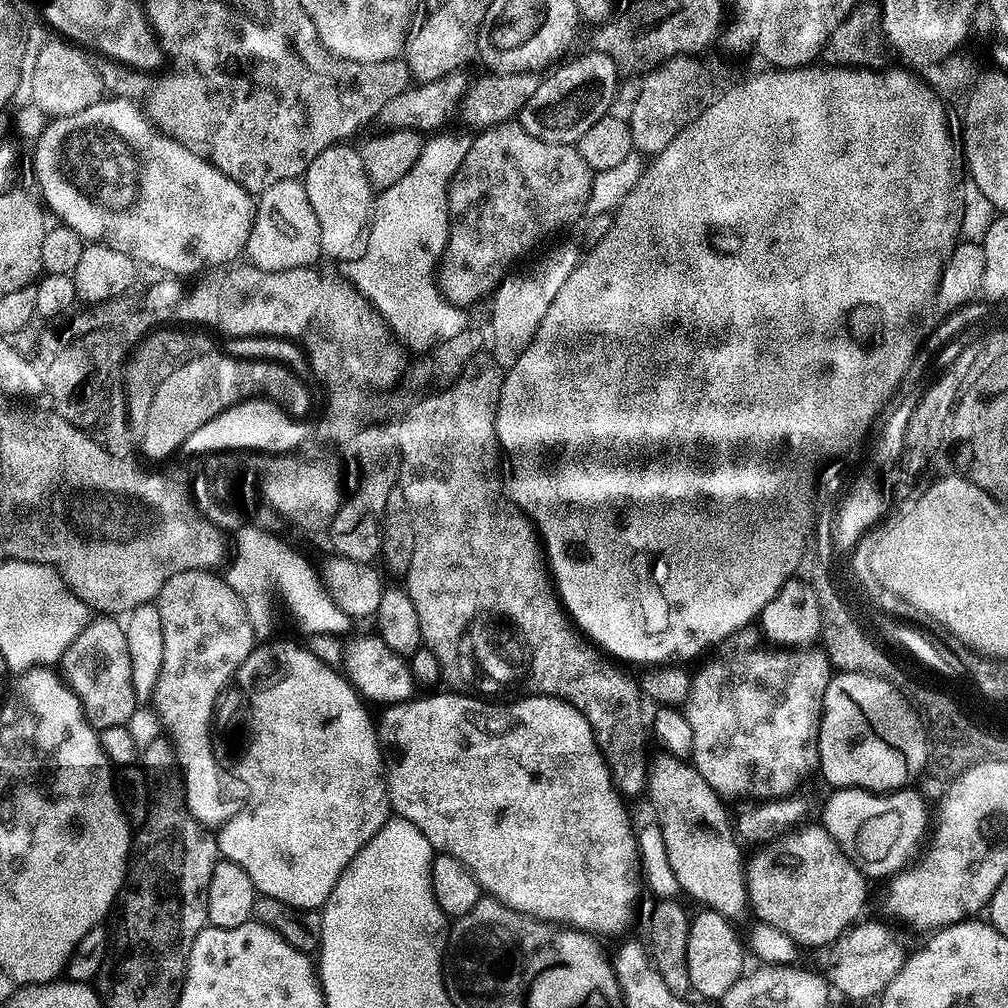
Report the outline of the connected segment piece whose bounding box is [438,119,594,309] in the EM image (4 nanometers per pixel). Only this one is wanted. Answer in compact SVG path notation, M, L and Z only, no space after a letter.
M515 119L485 127L481 132L466 150L466 158L462 158L462 166L458 166L448 188L448 245L438 266L438 283L444 295L462 309L478 303L480 296L487 297L509 275L508 267L515 260L585 215L594 175L575 146L542 142Z

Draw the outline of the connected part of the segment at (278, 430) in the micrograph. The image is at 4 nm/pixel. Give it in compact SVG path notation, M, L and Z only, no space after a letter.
M263 398L245 400L230 410L216 415L194 430L183 443L181 453L188 456L220 452L222 450L250 450L262 454L288 454L302 445L312 434L312 428L300 418L293 418L272 401Z

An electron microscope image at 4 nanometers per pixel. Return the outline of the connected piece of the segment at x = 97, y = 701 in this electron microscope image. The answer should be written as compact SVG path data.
M92 618L87 626L70 642L58 662L62 679L84 706L84 716L99 730L122 726L138 711L134 682L130 678L130 650L126 650L123 623L116 618Z

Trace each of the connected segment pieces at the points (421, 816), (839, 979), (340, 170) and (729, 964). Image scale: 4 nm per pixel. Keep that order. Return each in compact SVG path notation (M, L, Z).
M444 690L441 696L422 696L404 700L401 704L389 704L383 709L380 720L378 716L378 739L386 753L388 803L391 811L406 822L414 822L414 826L426 834L437 853L458 858L471 870L485 893L495 896L511 908L589 934L618 931L627 922L628 911L636 900L638 836L635 831L628 829L628 812L620 801L623 800L621 793L617 792L612 782L604 755L596 745L590 722L586 722L584 715L574 706L553 696L522 696L511 702L500 703L451 690Z
M859 921L836 940L830 948L830 974L828 980L838 993L852 1000L868 1000L883 995L883 992L897 977L908 957L899 936L882 922Z
M348 142L332 144L308 163L302 177L306 198L314 206L314 218L318 218L320 250L332 260L357 260L366 250L368 225L374 207L374 189L366 178L366 166L362 166L359 147Z
M700 910L700 913L695 913L692 916L692 925L690 926L690 938L686 938L686 966L690 970L690 982L692 983L691 991L693 993L697 992L700 996L705 996L708 1000L714 1000L714 1002L720 1002L723 996L726 994L728 990L736 982L738 982L740 976L743 976L746 972L746 966L744 966L744 950L746 954L746 948L740 945L740 936L736 933L737 925L733 923L733 921L729 920L727 916L723 916L722 914L718 914L717 912L713 912L711 910Z

